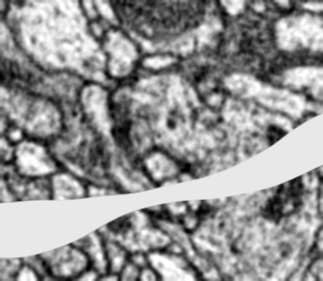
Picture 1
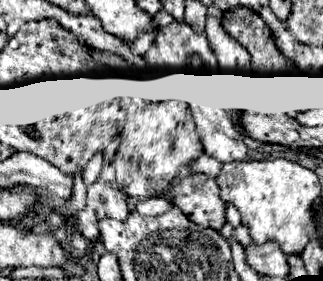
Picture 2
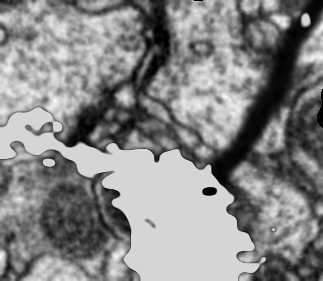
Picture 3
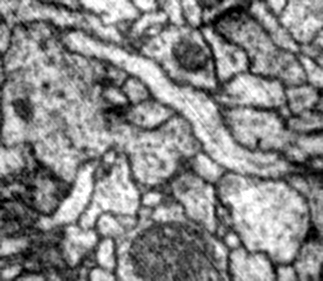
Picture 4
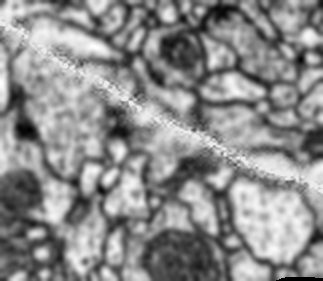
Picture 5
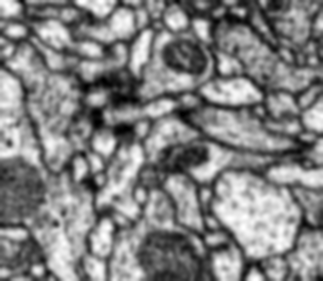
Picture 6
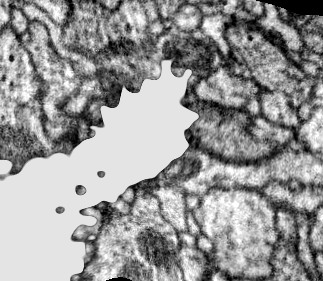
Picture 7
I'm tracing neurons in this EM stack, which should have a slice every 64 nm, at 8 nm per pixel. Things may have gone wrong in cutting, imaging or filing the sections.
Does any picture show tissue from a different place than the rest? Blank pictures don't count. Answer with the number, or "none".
3

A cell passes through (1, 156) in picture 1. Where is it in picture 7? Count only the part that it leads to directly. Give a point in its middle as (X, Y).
(275, 105)

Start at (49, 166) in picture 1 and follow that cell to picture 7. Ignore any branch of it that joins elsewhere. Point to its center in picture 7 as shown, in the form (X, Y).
(222, 88)

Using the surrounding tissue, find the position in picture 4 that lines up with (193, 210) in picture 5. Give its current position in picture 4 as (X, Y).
(185, 206)

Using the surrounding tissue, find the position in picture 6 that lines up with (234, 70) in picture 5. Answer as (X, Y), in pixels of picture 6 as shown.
(244, 75)

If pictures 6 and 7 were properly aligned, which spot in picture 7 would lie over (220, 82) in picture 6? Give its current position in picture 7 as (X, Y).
(225, 79)

